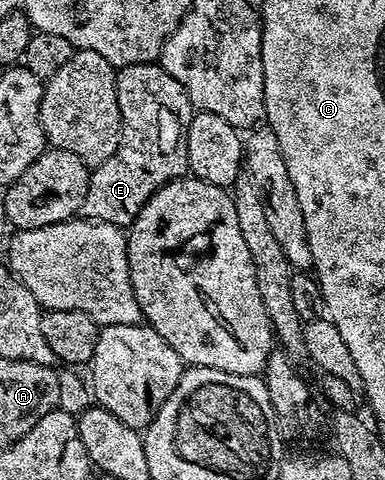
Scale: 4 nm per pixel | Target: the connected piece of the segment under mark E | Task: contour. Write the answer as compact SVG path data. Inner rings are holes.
M157 62L120 69L117 97L121 141L107 162L90 171L87 198L83 198L80 215L86 220L128 226L162 186L182 179L189 172L187 130L195 109L183 86L179 86L179 82L175 82Z

